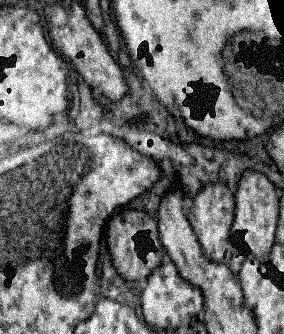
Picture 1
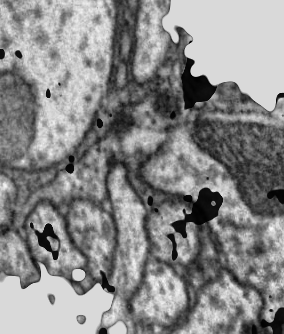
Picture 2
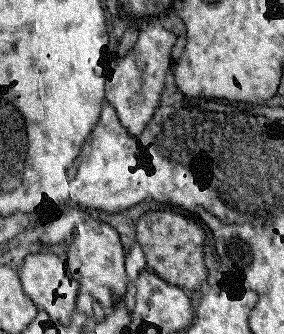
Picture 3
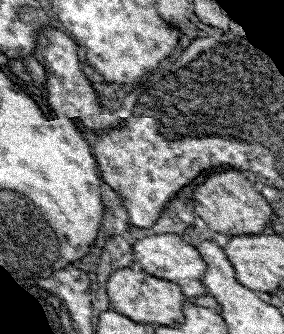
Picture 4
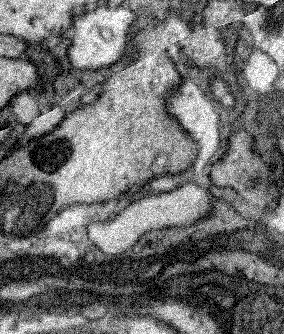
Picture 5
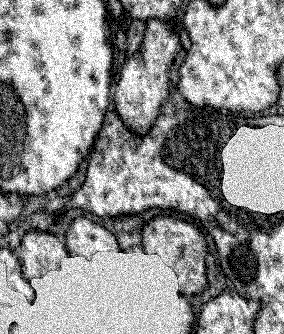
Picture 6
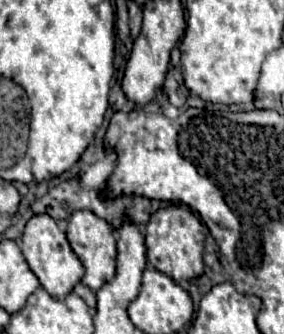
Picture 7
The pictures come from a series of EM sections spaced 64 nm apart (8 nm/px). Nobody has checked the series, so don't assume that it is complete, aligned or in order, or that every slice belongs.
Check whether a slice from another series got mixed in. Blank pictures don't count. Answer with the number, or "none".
5

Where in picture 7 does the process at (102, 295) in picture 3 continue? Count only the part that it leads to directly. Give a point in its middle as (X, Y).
(94, 240)

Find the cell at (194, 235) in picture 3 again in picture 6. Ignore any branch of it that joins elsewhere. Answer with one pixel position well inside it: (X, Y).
(176, 250)

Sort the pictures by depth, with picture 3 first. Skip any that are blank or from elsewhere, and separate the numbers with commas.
3, 6, 4, 7, 1, 2

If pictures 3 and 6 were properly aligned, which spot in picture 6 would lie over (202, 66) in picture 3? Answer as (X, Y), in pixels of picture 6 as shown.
(205, 78)

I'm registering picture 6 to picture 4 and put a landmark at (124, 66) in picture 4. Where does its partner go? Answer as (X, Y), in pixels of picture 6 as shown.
(204, 85)

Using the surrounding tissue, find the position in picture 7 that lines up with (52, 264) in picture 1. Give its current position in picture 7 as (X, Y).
(259, 228)

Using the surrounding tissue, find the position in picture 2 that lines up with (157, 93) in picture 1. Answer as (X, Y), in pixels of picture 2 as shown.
(101, 103)

